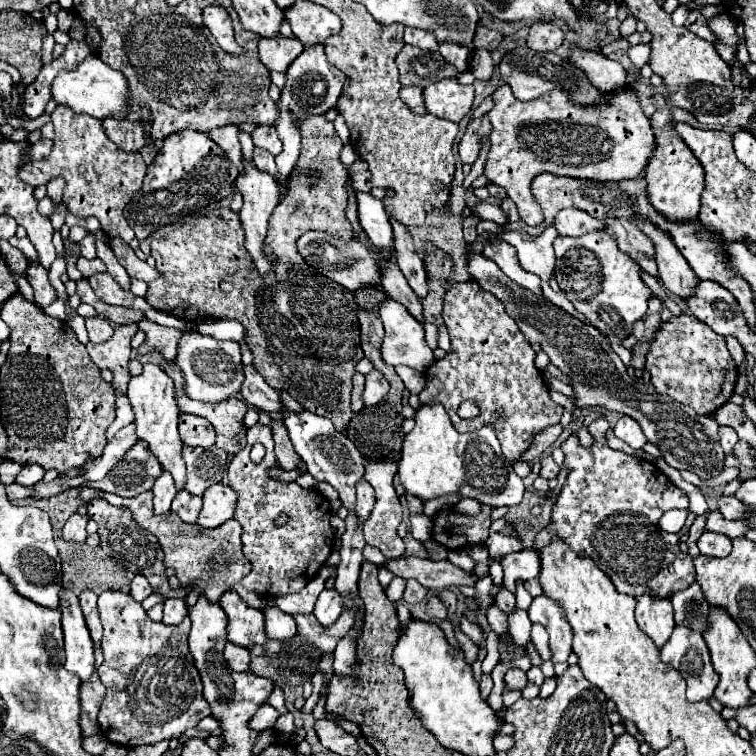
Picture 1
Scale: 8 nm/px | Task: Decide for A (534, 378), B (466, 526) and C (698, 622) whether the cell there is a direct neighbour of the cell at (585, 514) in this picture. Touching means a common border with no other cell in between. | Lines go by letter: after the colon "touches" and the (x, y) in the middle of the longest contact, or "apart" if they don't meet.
A: apart
B: apart
C: touches (682, 589)

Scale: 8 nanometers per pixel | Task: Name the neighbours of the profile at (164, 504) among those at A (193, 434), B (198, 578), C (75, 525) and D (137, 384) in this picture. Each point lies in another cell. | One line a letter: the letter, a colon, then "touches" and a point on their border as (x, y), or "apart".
A: apart
B: touches (153, 506)
C: apart
D: touches (173, 479)

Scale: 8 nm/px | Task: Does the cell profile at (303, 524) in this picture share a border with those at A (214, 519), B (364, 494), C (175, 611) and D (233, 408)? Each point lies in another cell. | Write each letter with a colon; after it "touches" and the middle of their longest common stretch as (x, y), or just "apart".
A: touches (235, 499)
B: apart
C: apart
D: touches (246, 443)

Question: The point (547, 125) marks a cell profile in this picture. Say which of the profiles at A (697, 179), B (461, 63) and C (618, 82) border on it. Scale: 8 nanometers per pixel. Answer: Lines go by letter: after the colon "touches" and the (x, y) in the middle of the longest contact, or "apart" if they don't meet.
A: touches (653, 147)
B: apart
C: touches (617, 89)

